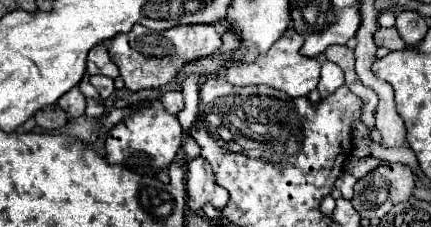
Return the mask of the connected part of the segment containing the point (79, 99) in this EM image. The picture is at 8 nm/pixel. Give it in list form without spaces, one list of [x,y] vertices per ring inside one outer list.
[[[74,87],[72,91],[68,91],[66,95],[62,95],[62,97],[58,99],[58,105],[60,105],[70,117],[80,117],[80,115],[84,115],[86,101],[84,101],[84,95],[80,93],[80,89]]]

